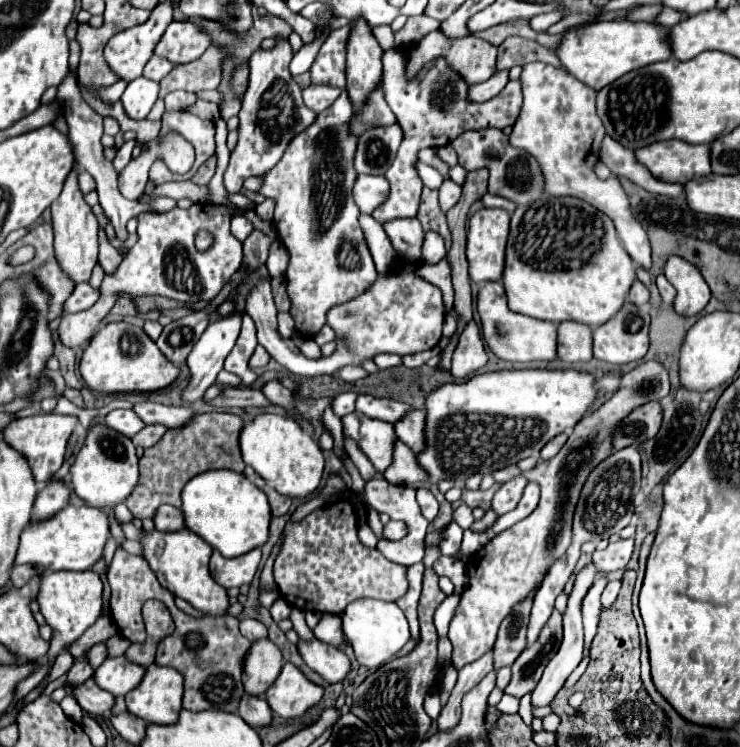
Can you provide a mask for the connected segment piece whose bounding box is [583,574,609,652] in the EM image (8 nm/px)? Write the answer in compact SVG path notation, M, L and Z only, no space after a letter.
M601 574L593 588L587 592L585 602L583 602L583 624L585 624L585 652L589 652L591 640L597 634L597 626L599 626L599 616L601 616L601 594L605 590L605 586L609 584L609 578L605 574Z

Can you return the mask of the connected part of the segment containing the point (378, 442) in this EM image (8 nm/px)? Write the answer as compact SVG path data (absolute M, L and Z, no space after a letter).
M351 412L343 418L343 434L359 442L361 450L369 456L377 472L385 472L393 462L395 426L383 420L367 418L365 414Z

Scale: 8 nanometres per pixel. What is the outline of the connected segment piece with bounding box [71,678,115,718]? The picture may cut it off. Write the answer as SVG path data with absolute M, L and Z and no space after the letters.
M93 678L81 682L79 686L71 686L71 690L83 712L89 712L93 716L105 716L105 718L111 714L111 706L115 698L107 690L101 690Z

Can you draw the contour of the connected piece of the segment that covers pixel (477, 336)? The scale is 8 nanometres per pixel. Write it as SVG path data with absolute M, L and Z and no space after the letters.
M473 320L467 324L467 328L463 330L461 338L459 338L459 346L453 352L453 366L451 366L451 374L457 380L467 378L469 374L477 372L479 368L483 368L487 364L487 352L485 352L485 343L480 333L478 324Z

